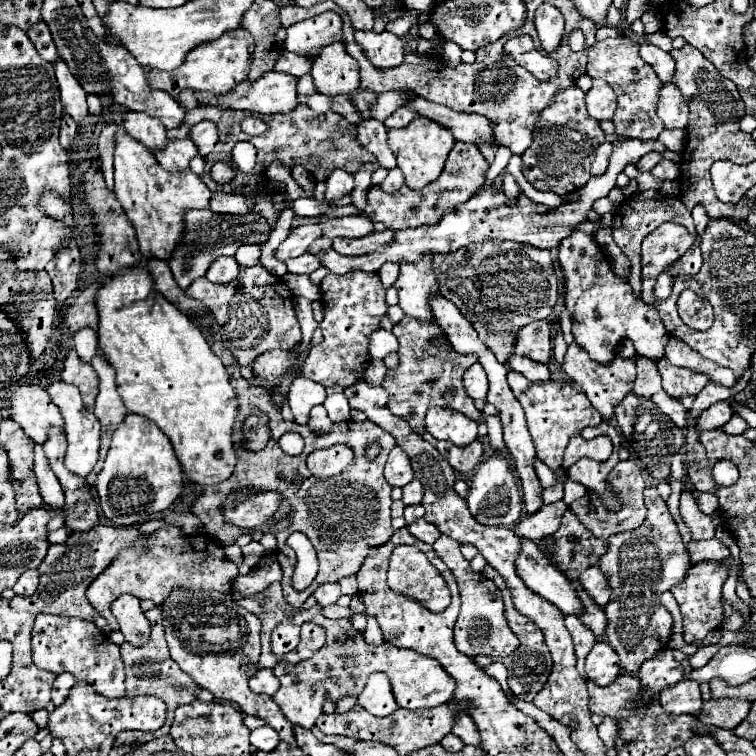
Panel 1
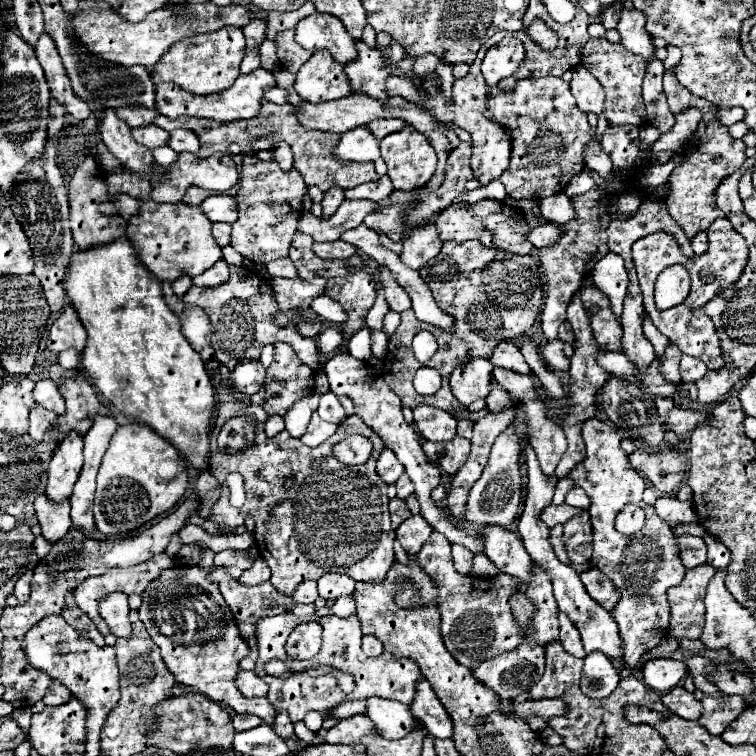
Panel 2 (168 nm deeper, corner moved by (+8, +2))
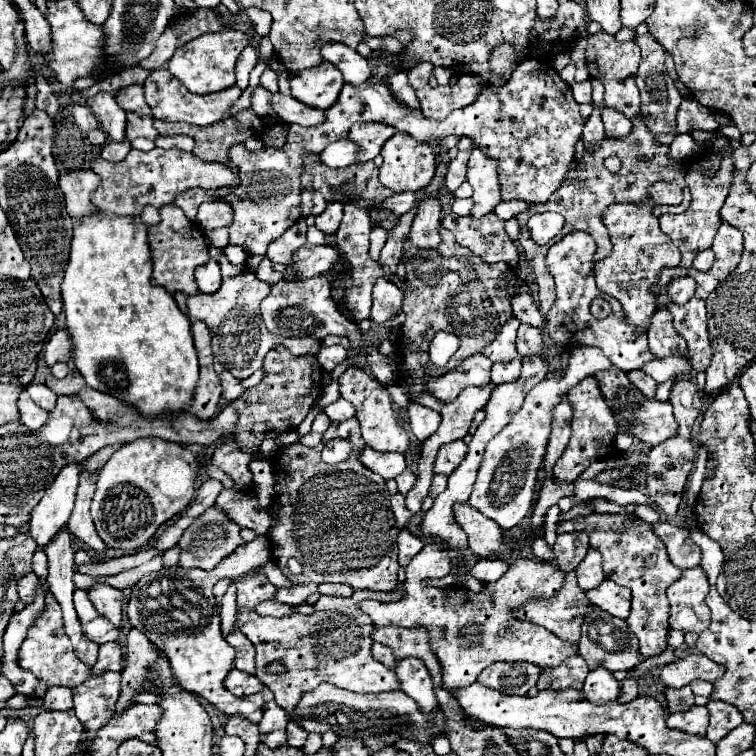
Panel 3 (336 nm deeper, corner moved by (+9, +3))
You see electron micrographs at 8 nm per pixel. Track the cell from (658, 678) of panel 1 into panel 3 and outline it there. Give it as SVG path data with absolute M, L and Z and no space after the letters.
M687 655L671 665L665 665L661 669L661 683L665 687L685 687L693 679L703 679L709 683L715 683L715 679L723 677L725 667L711 661L705 655Z

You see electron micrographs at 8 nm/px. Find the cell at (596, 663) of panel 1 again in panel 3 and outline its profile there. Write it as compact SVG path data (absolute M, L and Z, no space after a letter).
M597 667L597 669L589 671L589 675L585 679L585 685L583 685L585 699L589 703L597 703L597 705L603 705L607 701L617 699L619 691L621 691L619 681L605 667Z

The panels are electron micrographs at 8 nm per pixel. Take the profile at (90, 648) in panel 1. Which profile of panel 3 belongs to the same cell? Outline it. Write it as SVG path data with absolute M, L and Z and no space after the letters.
M53 595L47 597L47 607L43 615L31 625L21 649L19 649L19 665L23 669L29 669L37 675L37 679L51 685L63 685L73 689L75 699L75 713L79 715L79 721L85 727L85 745L97 735L97 731L109 723L113 717L113 705L119 697L119 673L117 671L103 671L99 675L93 673L93 667L87 667L81 659L77 659L71 641L67 639L63 631L63 619L61 619L61 607L55 601Z

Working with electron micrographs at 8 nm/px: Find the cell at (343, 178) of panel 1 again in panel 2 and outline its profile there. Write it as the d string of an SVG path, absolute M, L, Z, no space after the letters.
M334 186L324 194L324 200L322 200L322 216L324 216L324 220L328 220L336 212L336 208L342 204L342 200L344 200L344 190L342 188Z

